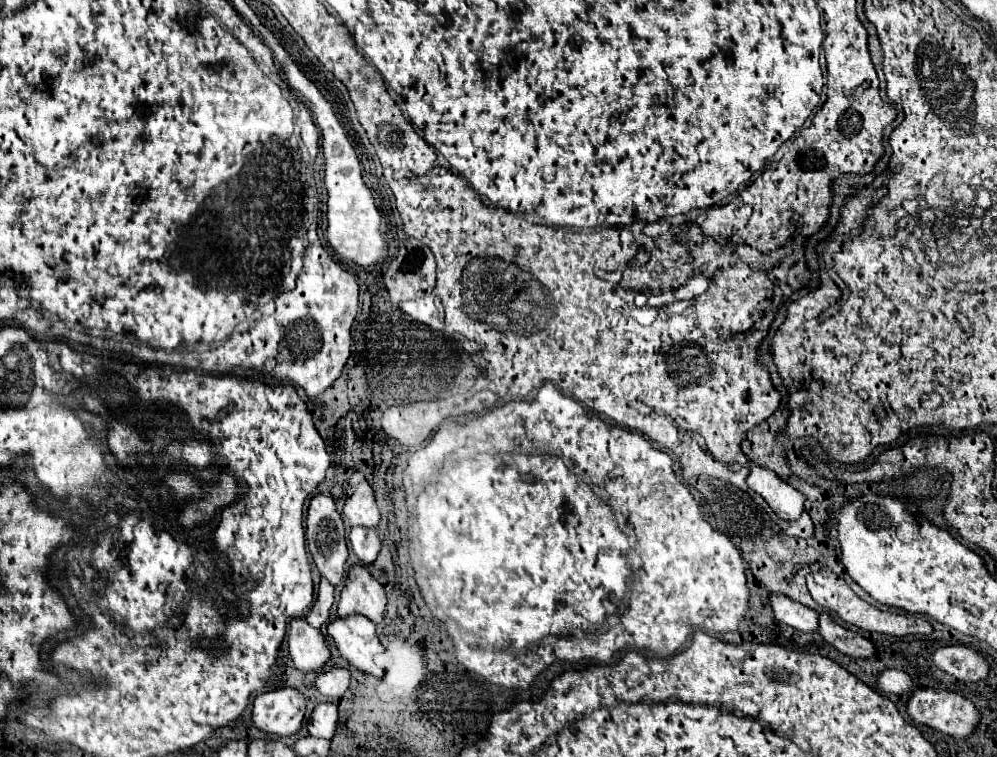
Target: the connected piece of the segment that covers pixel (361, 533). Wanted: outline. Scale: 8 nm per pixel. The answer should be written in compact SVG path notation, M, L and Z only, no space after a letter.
M353 526L349 530L349 540L353 546L353 552L359 556L363 564L373 564L379 550L381 540L377 534L377 528L365 528L365 526Z

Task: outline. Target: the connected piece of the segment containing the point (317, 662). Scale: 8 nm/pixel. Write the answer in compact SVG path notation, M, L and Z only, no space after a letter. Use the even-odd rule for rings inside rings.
M293 618L289 628L289 654L295 666L303 672L321 670L331 658L327 638L321 630L309 626L303 618Z

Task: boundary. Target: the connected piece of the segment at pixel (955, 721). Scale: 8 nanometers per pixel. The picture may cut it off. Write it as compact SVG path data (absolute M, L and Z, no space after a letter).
M915 688L907 700L907 714L913 718L913 722L917 724L923 724L923 726L929 726L937 732L943 732L947 736L953 736L953 738L969 738L979 720L981 720L981 712L979 708L963 698L961 694L957 692L951 692L951 690L943 690L943 688Z

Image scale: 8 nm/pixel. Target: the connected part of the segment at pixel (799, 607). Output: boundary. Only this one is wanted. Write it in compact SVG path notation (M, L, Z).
M769 594L769 600L771 600L773 614L779 622L793 626L801 632L815 632L817 630L819 614L815 610L791 600L785 594Z

